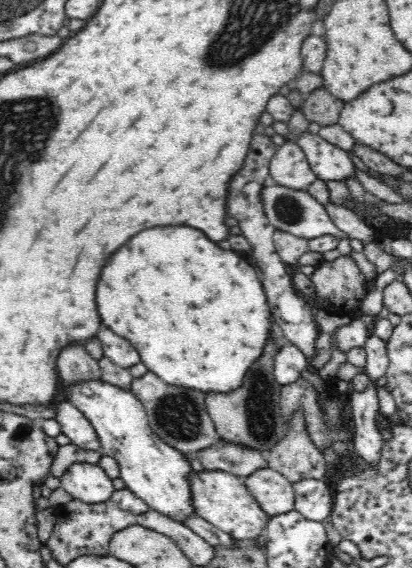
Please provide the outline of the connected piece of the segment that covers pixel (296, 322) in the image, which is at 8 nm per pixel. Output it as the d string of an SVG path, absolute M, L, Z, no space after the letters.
M259 135L253 138L251 152L249 152L249 156L247 156L247 162L245 162L243 170L235 176L235 180L233 180L233 184L231 184L229 214L235 216L235 218L239 218L243 235L245 235L249 244L251 244L251 248L253 248L253 254L251 254L251 256L253 256L253 260L257 262L257 266L261 268L261 272L263 272L263 276L265 276L265 278L263 278L263 288L265 288L265 294L267 294L271 312L273 312L273 316L275 316L273 320L277 320L275 324L279 324L279 327L283 329L285 338L290 340L291 345L299 349L299 352L307 359L307 363L312 367L316 367L313 365L320 351L317 347L319 328L315 322L314 308L310 305L307 298L296 290L291 276L289 276L289 271L287 272L287 270L285 270L284 262L277 254L273 244L273 235L276 228L266 217L261 204L260 192L261 189L270 182L269 166L276 150L277 147L268 136L264 135L263 137Z

